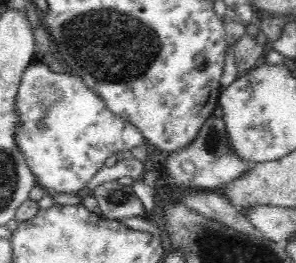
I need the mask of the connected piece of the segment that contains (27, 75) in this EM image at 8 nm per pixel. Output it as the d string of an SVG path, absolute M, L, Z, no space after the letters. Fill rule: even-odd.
M41 61L27 66L22 75L17 94L17 114L21 127L17 131L17 146L35 174L36 186L50 194L80 195L93 180L94 175L105 165L105 161L121 151L132 151L144 144L141 132L129 120L118 117L107 104L79 76L51 71Z

